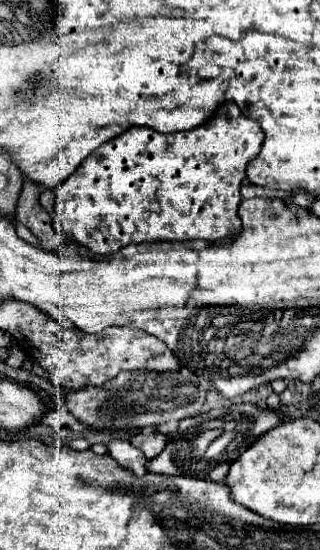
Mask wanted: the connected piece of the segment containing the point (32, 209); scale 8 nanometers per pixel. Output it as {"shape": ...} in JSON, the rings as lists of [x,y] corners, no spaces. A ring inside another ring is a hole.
{"shape":[[[24,180],[24,188],[18,200],[18,208],[16,208],[16,220],[20,220],[38,238],[38,244],[44,246],[44,250],[60,250],[66,238],[58,234],[56,228],[52,226],[52,218],[40,206],[38,194],[40,194],[40,188]]]}

